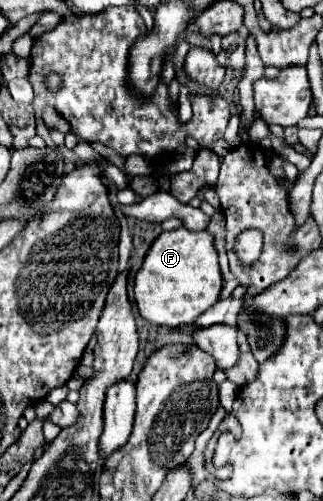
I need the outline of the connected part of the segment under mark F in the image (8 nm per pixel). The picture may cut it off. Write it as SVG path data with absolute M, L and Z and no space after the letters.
M179 227L171 233L161 233L149 247L141 269L135 275L135 305L139 315L163 327L179 327L193 323L203 311L215 305L221 293L223 281L217 261L217 251L213 249L213 235L207 231L189 231Z

